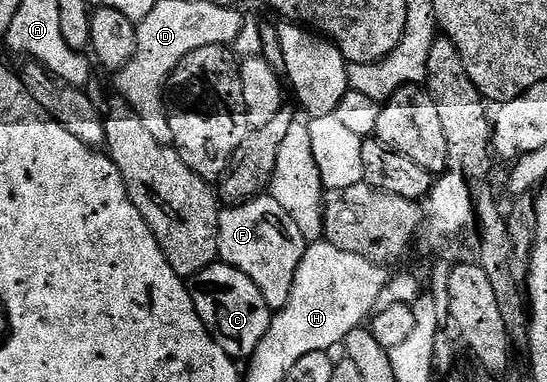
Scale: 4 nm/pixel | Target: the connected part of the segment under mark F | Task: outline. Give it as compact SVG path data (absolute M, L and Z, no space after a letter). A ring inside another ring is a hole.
M270 195L244 201L242 205L230 205L219 212L217 252L220 260L243 271L243 275L247 275L247 279L259 287L271 310L285 308L287 299L291 299L295 271L299 271L306 244L295 223Z

